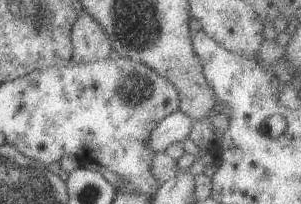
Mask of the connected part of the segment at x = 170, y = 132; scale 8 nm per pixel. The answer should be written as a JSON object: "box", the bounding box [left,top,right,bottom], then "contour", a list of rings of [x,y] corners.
{"box":[150,109,192,152],"contour":[[[181,109],[165,117],[150,135],[150,147],[155,152],[165,151],[178,141],[183,142],[190,135],[192,118]]]}

